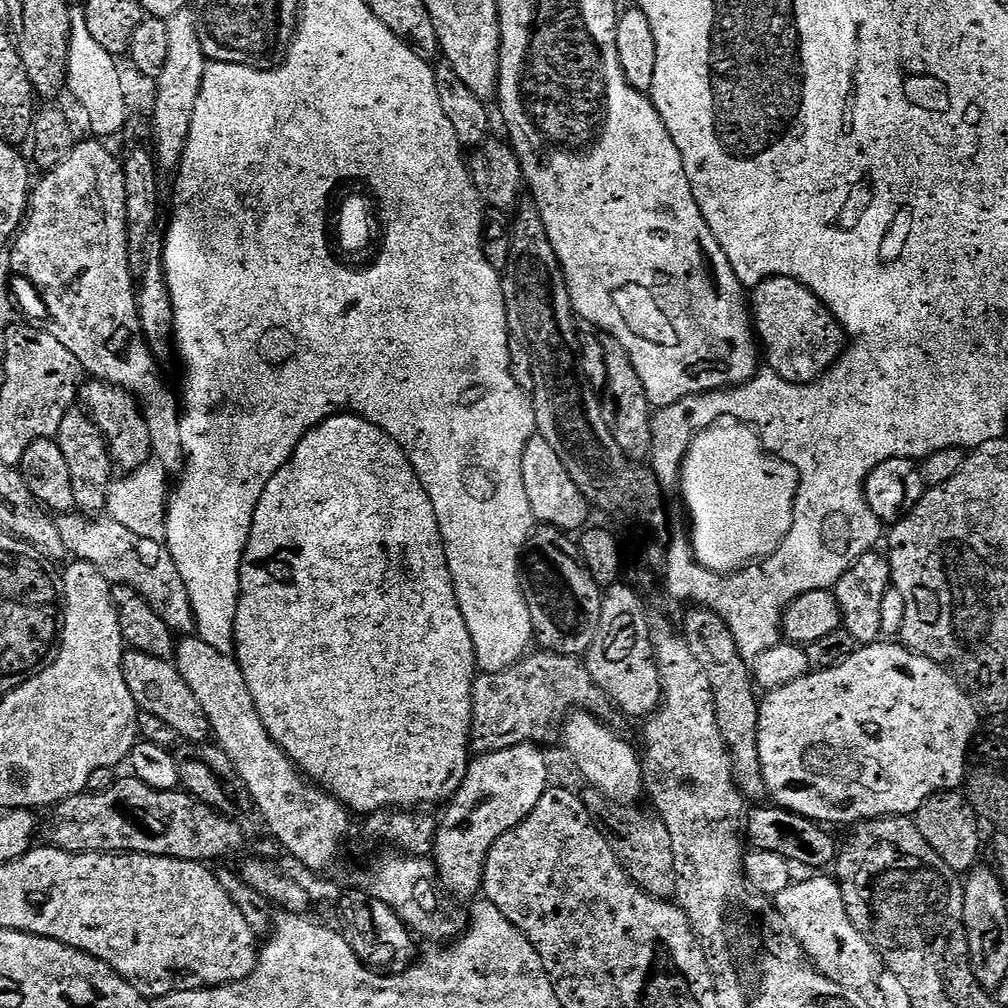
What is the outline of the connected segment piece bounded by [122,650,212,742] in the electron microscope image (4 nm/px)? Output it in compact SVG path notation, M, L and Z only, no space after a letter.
M128 650L124 654L122 674L130 694L138 698L143 711L158 714L162 722L170 722L181 741L204 742L209 739L212 730L210 722L202 706L198 706L198 698L190 694L190 686L186 686L182 674L172 660L154 658L150 654Z

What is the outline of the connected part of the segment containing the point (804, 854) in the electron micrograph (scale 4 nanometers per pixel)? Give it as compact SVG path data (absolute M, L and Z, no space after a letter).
M779 806L767 807L749 807L747 809L746 819L743 821L742 828L746 833L747 843L752 848L782 854L782 858L786 858L793 865L805 864L808 868L814 868L810 870L824 870L827 864L829 867L835 861L838 840L835 840L828 833L831 831L823 823L800 816L796 812L787 812L785 808Z

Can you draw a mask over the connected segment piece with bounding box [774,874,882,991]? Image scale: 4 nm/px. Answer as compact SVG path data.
M814 874L812 878L789 884L782 894L774 898L777 915L784 918L785 929L795 936L813 967L824 977L848 989L866 990L877 981L882 961L865 936L850 921L845 903L842 902L840 885L833 877L824 875Z

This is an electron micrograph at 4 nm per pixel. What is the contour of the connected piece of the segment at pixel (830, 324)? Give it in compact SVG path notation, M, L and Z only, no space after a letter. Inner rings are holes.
M771 276L766 278L760 284L757 284L755 288L750 292L750 315L754 325L755 335L758 337L759 343L762 345L762 356L768 359L767 367L773 372L777 372L778 375L786 382L794 382L795 384L809 384L812 380L819 380L837 360L840 359L840 355L844 353L846 347L846 337L844 335L844 327L834 318L834 314L830 309L823 304L819 298L806 286L802 286L802 282L798 282L794 278L786 278L785 276Z

